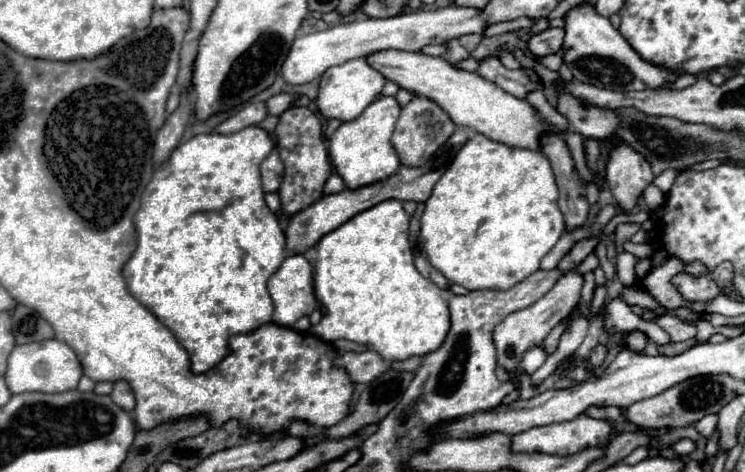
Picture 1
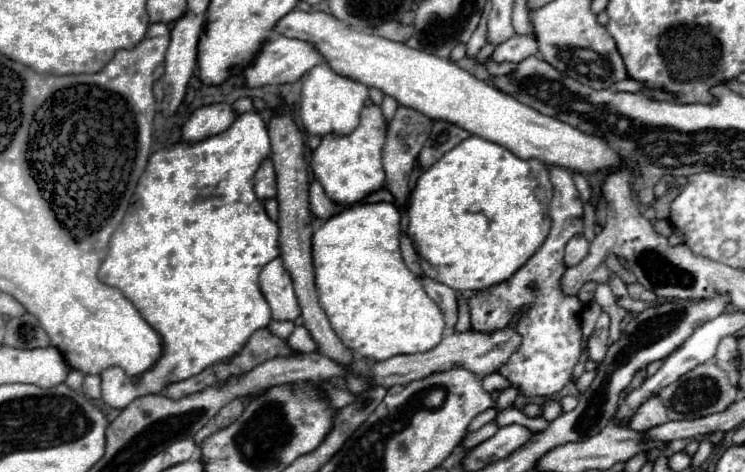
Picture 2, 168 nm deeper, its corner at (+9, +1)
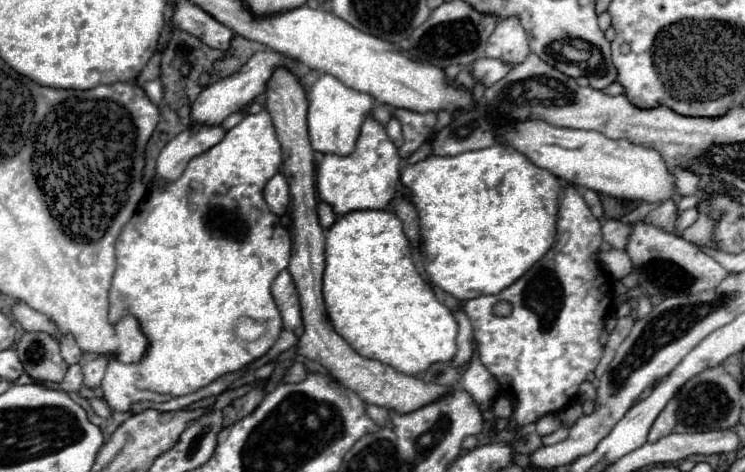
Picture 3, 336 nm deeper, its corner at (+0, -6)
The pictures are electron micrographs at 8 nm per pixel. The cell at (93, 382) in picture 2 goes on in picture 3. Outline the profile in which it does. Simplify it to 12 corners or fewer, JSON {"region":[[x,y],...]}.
{"region":[[83,355],[85,387],[99,387],[107,359]]}

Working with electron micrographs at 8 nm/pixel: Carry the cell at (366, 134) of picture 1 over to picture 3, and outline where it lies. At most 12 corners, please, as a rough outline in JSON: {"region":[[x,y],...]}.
{"region":[[375,117],[357,147],[327,153],[317,191],[337,215],[385,209],[401,157]]}

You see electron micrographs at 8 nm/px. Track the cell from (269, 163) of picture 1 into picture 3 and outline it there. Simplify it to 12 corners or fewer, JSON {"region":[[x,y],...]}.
{"region":[[277,173],[265,185],[265,201],[275,215],[289,205],[287,179]]}

